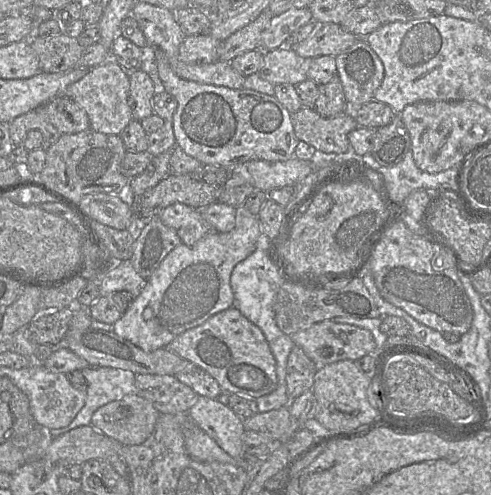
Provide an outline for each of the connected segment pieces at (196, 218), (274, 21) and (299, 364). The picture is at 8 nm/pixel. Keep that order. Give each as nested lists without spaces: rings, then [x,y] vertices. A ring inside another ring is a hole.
[[[182,203],[164,208],[157,217],[163,224],[175,230],[185,245],[193,245],[208,233],[219,233],[212,229],[198,210]]]
[[[308,7],[293,8],[273,16],[261,34],[261,50],[270,51],[285,46],[294,31],[312,21]]]
[[[297,345],[291,350],[287,361],[286,382],[290,401],[312,390],[317,367]]]

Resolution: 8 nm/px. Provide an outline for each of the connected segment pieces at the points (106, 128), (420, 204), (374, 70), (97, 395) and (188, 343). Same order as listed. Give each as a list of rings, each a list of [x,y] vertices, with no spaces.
[[[113,59],[97,65],[66,89],[65,96],[75,101],[88,115],[90,129],[106,135],[120,135],[133,120],[128,105],[129,74]]]
[[[411,149],[407,151],[404,158],[398,164],[392,167],[381,167],[376,162],[372,166],[383,176],[391,199],[403,204],[404,212],[402,219],[408,228],[415,234],[424,235],[424,230],[419,224],[421,213],[435,189],[442,186],[455,187],[456,166],[435,174],[422,171],[417,167]]]
[[[359,39],[335,58],[350,111],[373,100],[383,81],[384,67],[365,39]]]
[[[90,366],[81,373],[87,382],[85,404],[68,426],[49,431],[53,438],[79,426],[90,425],[98,408],[136,392],[136,374],[130,370]]]
[[[234,307],[185,331],[165,348],[205,370],[218,382],[225,394],[239,394],[257,399],[277,388],[276,361],[269,342],[263,332]]]

